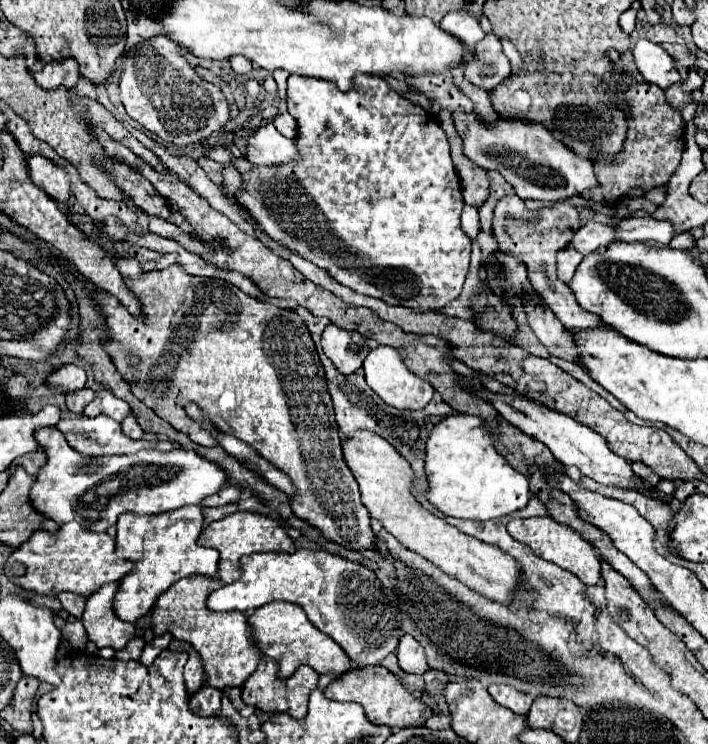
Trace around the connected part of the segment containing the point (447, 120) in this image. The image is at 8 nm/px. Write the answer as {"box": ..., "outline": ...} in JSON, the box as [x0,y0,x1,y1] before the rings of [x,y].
{"box":[436,110,490,208],"outline":[[[440,110],[438,116],[436,116],[438,124],[442,126],[442,130],[446,132],[448,136],[448,142],[452,146],[452,160],[454,160],[454,166],[456,166],[456,172],[460,176],[460,182],[462,182],[462,196],[464,196],[464,202],[470,204],[470,206],[476,206],[480,208],[488,194],[490,194],[490,180],[488,180],[488,172],[470,164],[470,160],[466,160],[466,156],[462,156],[462,142],[458,140],[458,134],[454,130],[454,122],[452,122],[452,116],[448,110]]]}

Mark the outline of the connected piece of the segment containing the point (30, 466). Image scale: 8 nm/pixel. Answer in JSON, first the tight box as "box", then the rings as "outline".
{"box":[8,450,46,476],"outline":[[[36,450],[34,454],[26,454],[26,456],[18,458],[18,460],[14,460],[14,466],[10,466],[8,472],[14,474],[14,468],[16,468],[16,466],[22,466],[28,474],[34,476],[44,464],[46,464],[46,454],[44,454],[44,450]]]}

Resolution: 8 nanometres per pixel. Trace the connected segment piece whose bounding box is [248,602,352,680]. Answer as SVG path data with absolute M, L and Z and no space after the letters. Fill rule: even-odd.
M270 602L254 610L248 616L248 620L250 620L250 632L252 632L252 640L256 648L262 652L262 658L270 658L278 664L280 678L288 678L296 672L298 666L308 664L320 676L328 676L330 680L334 680L352 666L350 660L346 660L346 652L342 652L334 644L334 640L330 640L330 636L326 636L324 632L318 632L306 618L302 608L298 608L296 604Z

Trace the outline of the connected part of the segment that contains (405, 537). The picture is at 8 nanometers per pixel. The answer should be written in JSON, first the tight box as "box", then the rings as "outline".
{"box":[342,430,520,604],"outline":[[[358,430],[354,436],[342,438],[342,454],[346,466],[352,470],[360,486],[362,504],[368,508],[370,516],[380,520],[382,526],[400,544],[422,554],[438,568],[442,568],[446,574],[458,578],[478,594],[502,604],[510,604],[514,586],[520,580],[518,564],[514,564],[514,558],[506,556],[506,552],[492,544],[462,534],[458,528],[446,524],[442,518],[424,510],[412,496],[414,474],[410,464],[406,464],[406,460],[390,446],[388,440],[374,432]]]}

